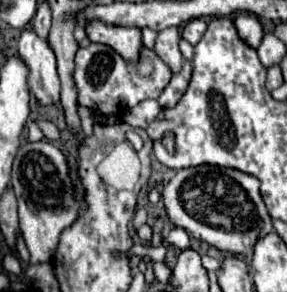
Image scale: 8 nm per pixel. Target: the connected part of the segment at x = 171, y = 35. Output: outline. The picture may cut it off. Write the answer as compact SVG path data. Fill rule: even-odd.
M168 27L158 33L156 47L154 47L156 55L172 69L172 73L176 73L176 69L180 69L180 65L182 65L182 53L178 49L178 41L180 41L178 29Z

